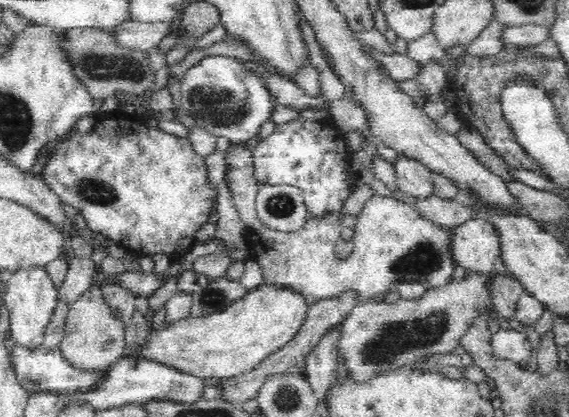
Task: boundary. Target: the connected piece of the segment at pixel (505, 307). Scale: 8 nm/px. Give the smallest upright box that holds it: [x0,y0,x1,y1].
[489,276,524,318]

